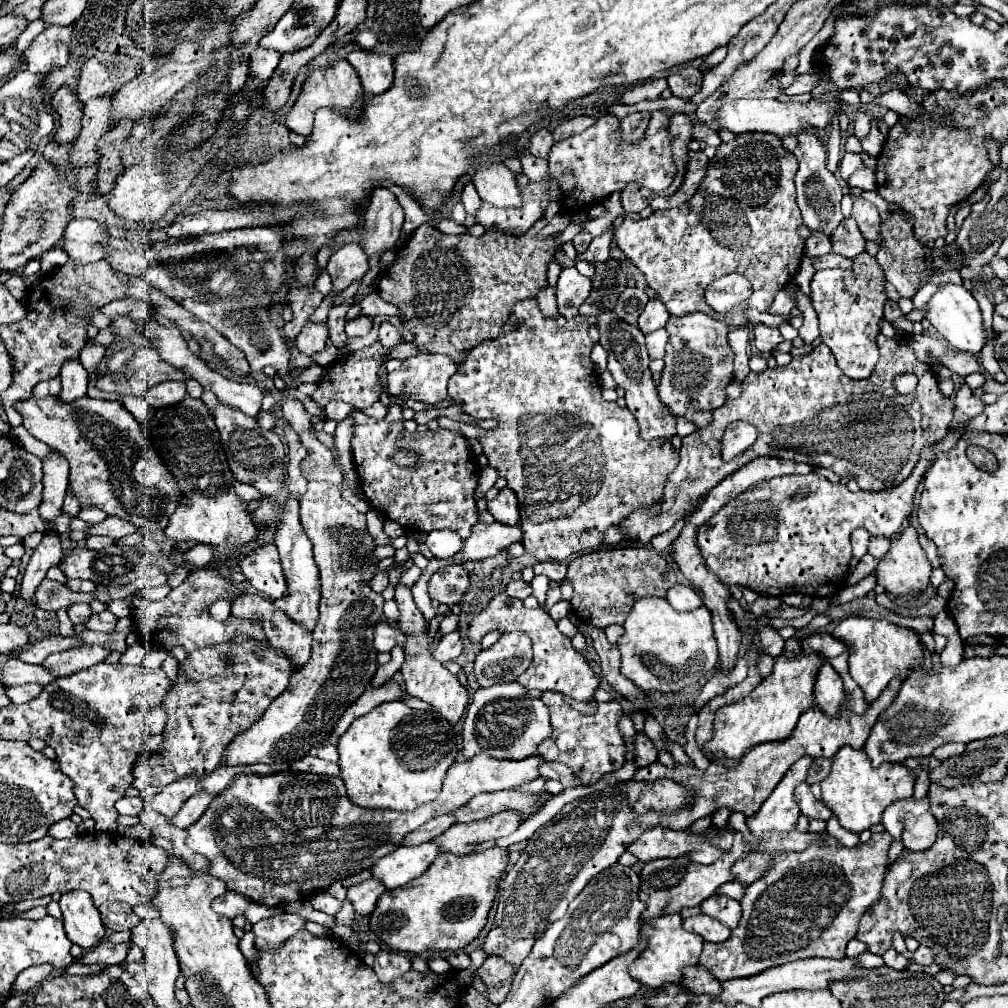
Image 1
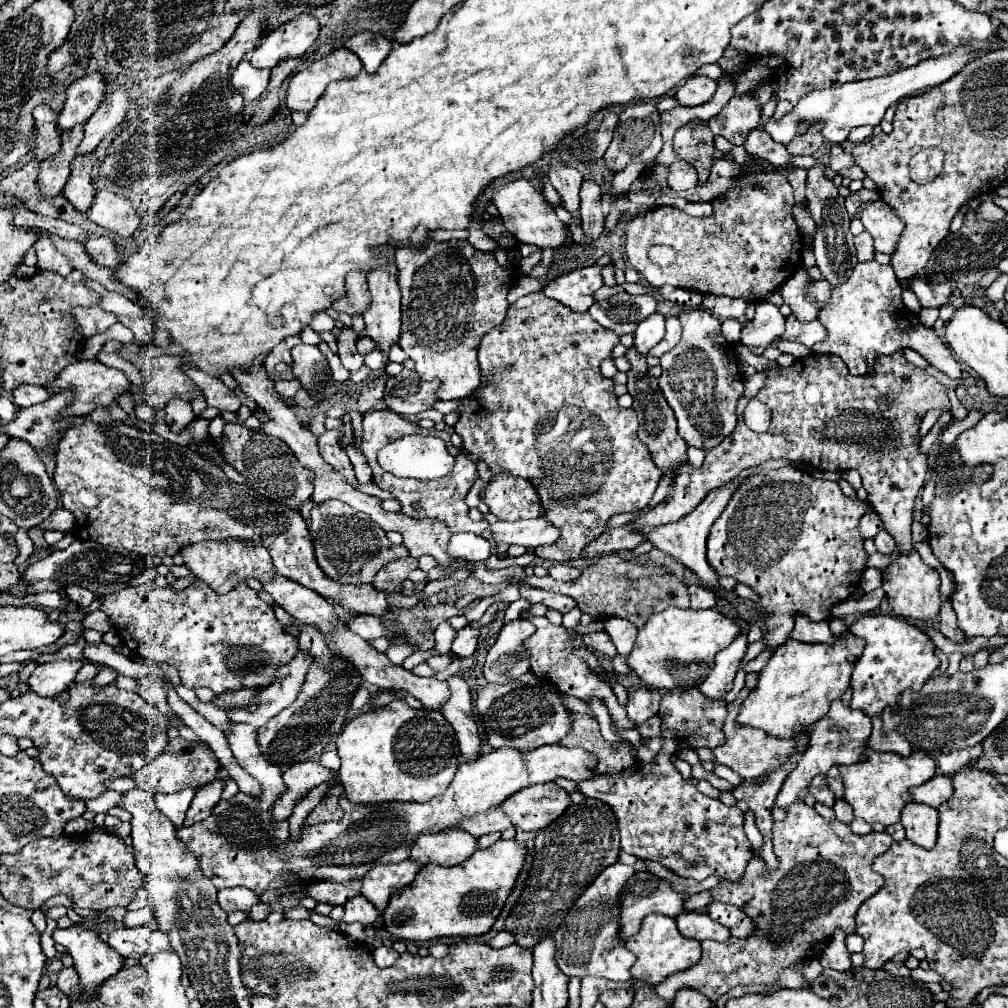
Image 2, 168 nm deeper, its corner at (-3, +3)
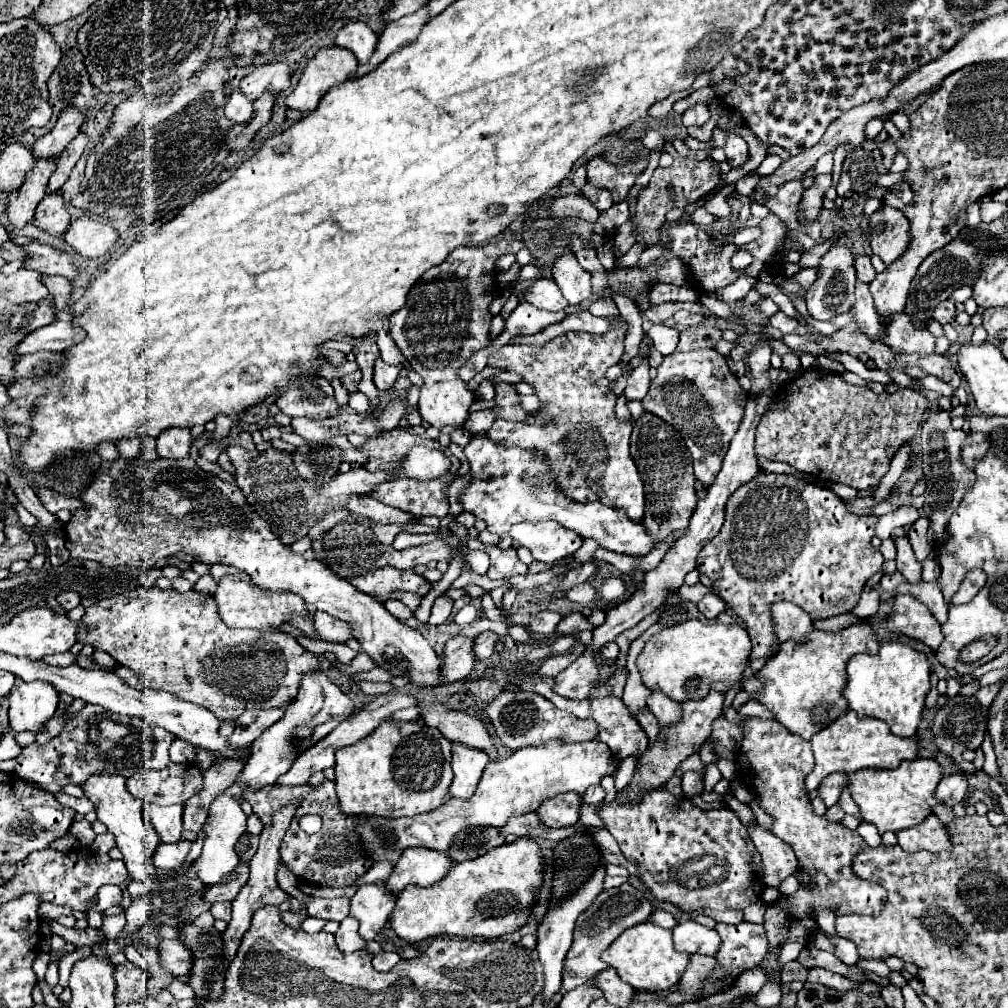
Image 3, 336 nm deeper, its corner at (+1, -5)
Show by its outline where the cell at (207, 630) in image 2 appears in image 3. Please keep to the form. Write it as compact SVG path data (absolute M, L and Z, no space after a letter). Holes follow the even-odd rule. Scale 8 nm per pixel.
M133 589L125 595L115 595L111 599L101 599L85 609L83 625L79 629L79 643L89 643L95 649L109 653L119 665L131 667L135 673L151 679L147 689L163 689L173 693L175 697L207 707L217 715L217 719L235 719L243 711L261 707L271 709L279 705L287 705L295 699L299 681L303 673L321 667L321 663L313 657L311 651L303 649L293 635L287 635L279 629L275 631L255 631L255 629L231 629L223 625L215 599L209 593L187 591L177 593L173 589Z

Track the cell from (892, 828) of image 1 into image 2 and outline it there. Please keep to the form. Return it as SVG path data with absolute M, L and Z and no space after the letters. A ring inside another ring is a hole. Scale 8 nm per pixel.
M935 775L927 783L913 787L911 795L913 795L913 801L925 801L925 803L931 801L931 803L935 803L935 808L938 808L941 803L945 803L953 795L951 777Z

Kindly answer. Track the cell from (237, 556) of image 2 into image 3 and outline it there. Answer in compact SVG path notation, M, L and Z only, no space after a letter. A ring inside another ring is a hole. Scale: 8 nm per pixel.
M215 563L209 565L209 573L217 579L217 591L213 593L213 597L217 601L217 611L227 627L249 627L267 631L277 629L281 623L285 623L289 613L307 613L307 607L303 599L299 599L299 595L287 591L263 591L261 587L255 587L255 583L251 583L249 575L235 567Z

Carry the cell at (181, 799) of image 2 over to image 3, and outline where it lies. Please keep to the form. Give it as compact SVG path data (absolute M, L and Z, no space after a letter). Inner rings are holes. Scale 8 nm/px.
M155 803L145 805L145 819L157 829L163 843L175 843L181 839L181 815L183 803L161 807Z

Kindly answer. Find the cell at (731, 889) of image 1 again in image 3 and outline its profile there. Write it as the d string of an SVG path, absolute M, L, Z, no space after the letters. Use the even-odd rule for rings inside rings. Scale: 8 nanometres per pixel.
M655 911L653 915L651 915L651 923L655 923L655 925L659 925L659 927L665 927L665 929L673 929L675 925L677 925L677 919L669 913L669 911Z

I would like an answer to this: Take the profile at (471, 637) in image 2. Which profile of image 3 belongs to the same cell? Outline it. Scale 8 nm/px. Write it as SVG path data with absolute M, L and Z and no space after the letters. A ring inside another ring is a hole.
M491 631L475 637L475 647L473 647L475 659L489 659L493 649L495 649L495 643L497 643L497 635L491 633Z

